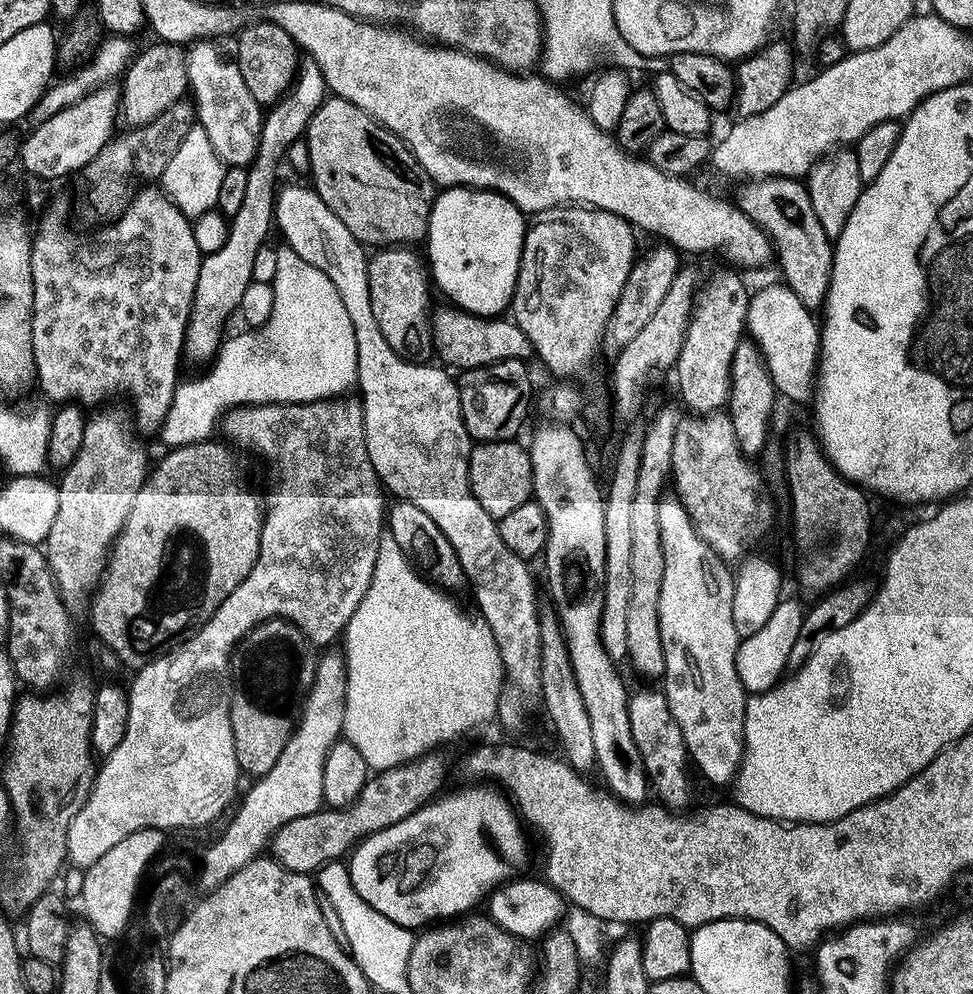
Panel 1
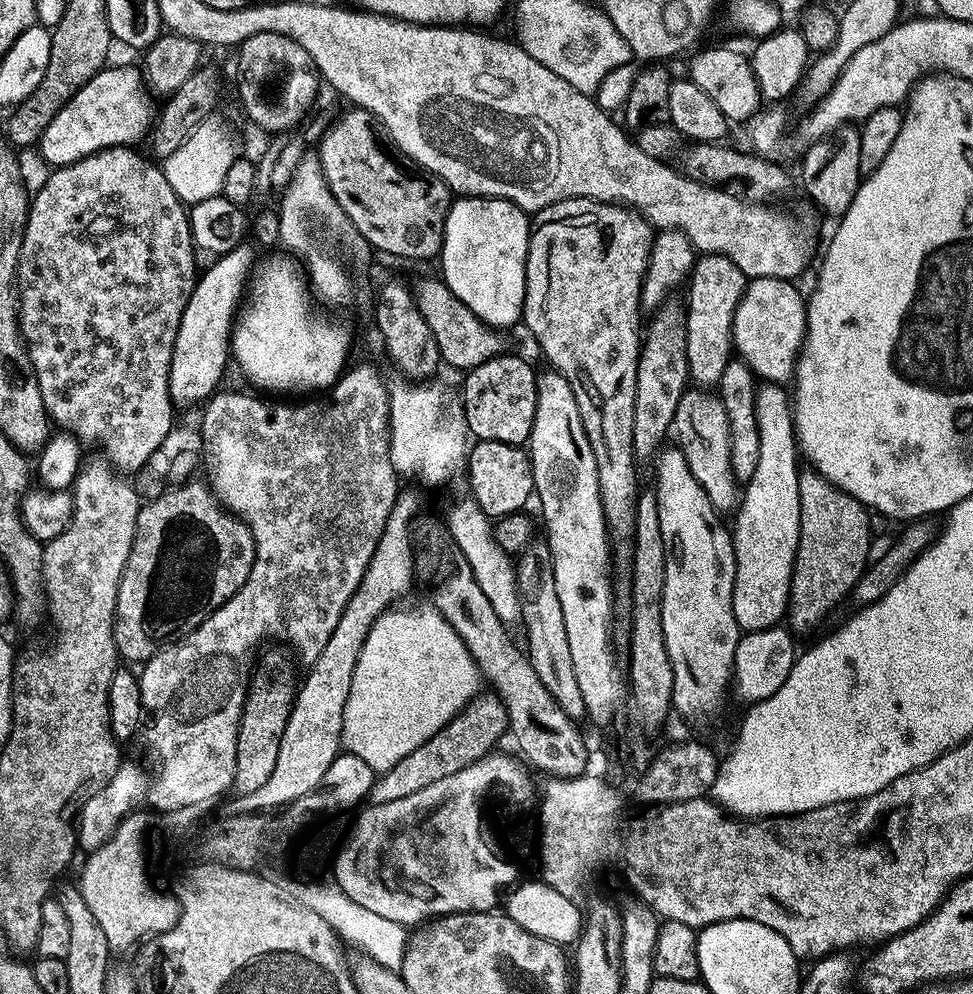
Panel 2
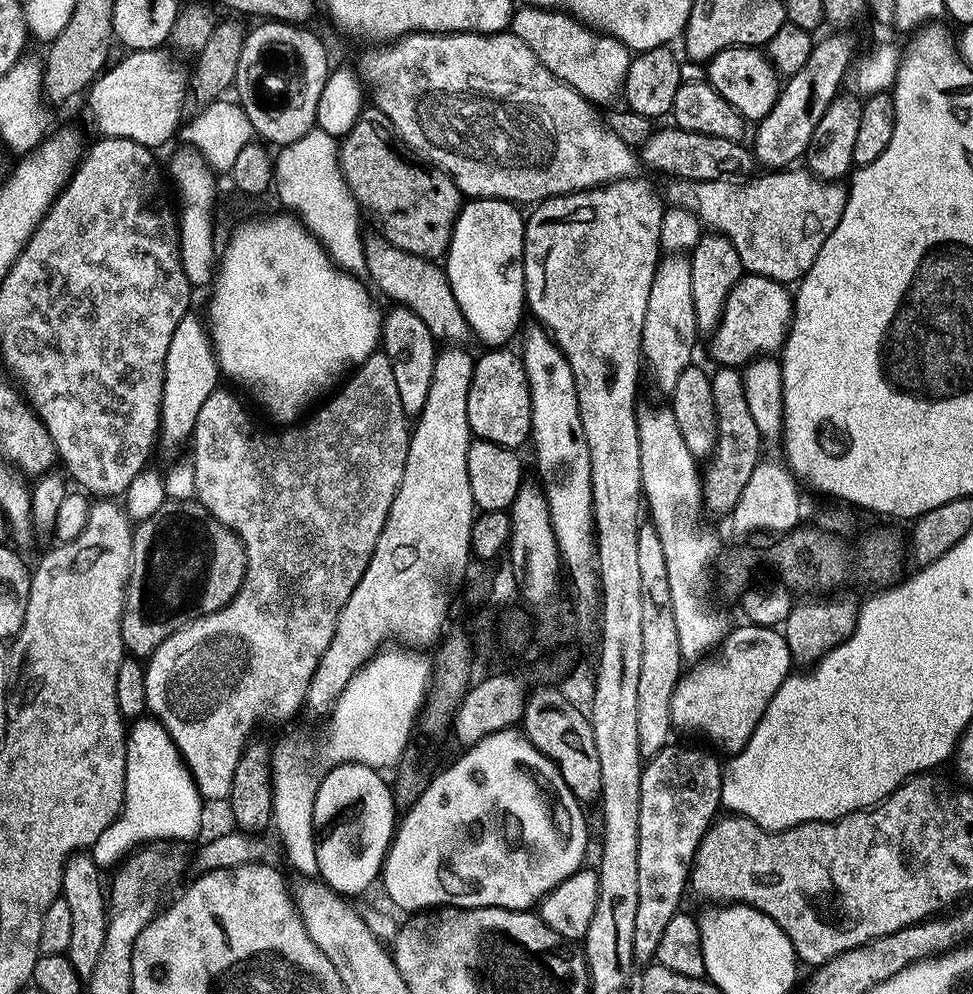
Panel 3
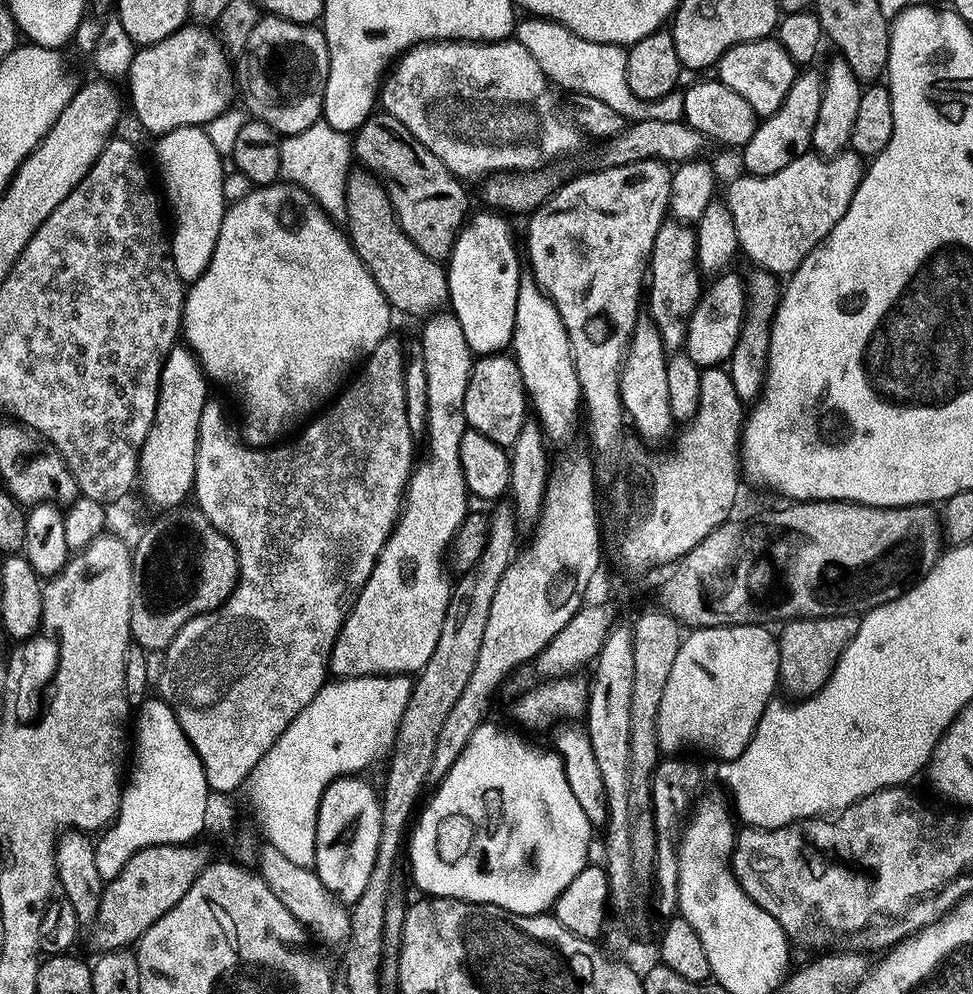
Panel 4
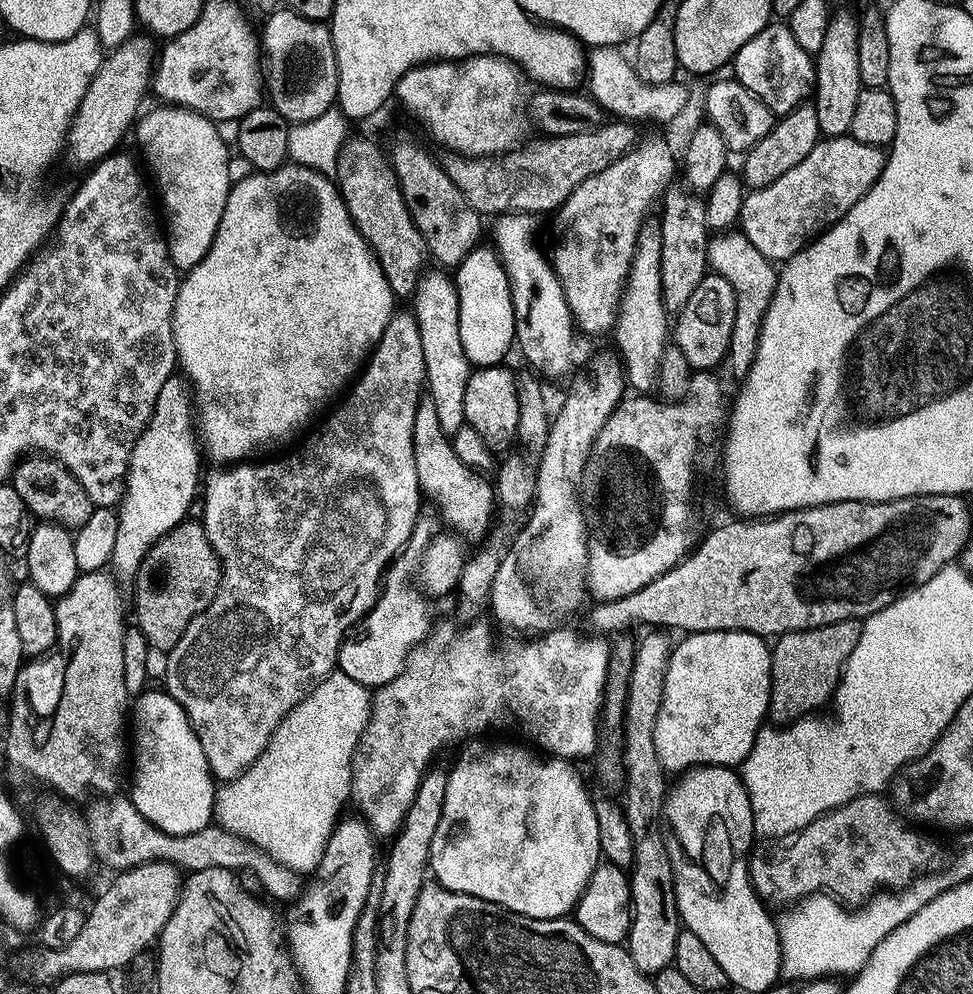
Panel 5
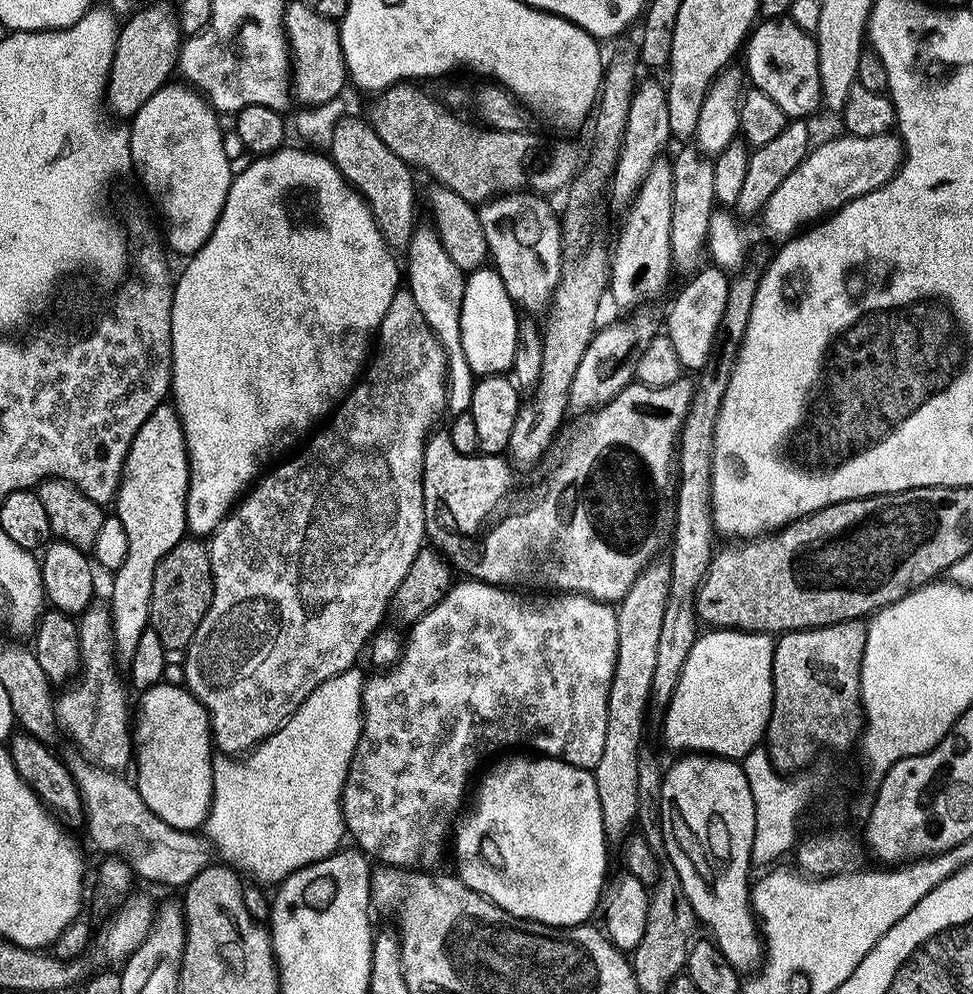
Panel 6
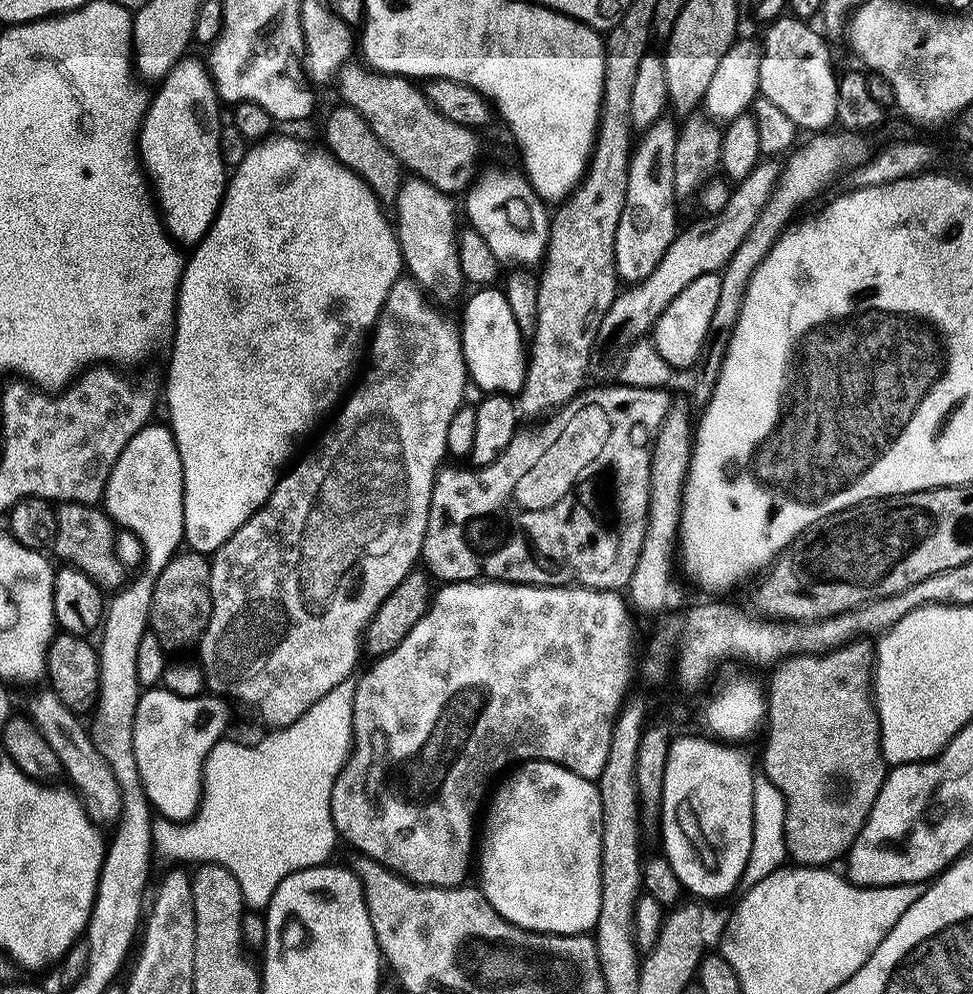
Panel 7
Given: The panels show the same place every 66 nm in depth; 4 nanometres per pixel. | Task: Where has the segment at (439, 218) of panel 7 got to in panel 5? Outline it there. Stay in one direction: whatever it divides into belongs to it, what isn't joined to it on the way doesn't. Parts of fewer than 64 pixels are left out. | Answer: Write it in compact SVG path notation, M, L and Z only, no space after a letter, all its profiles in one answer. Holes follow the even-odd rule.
M425 271L417 282L411 311L416 318L416 325L422 334L422 352L424 354L424 372L426 375L426 392L434 402L434 410L438 410L438 422L442 422L442 430L446 433L457 432L464 422L466 406L466 382L470 365L460 333L460 303L456 281L447 271Z

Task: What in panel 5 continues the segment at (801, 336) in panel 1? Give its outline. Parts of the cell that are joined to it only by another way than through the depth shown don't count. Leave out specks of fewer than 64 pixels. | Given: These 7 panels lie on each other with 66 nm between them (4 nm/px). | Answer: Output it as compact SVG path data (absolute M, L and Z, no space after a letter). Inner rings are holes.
M706 274L694 294L690 294L690 302L675 317L674 343L686 354L686 362L694 370L712 370L725 363L728 356L728 343L731 342L731 330L735 320L735 291L730 282L722 276Z

